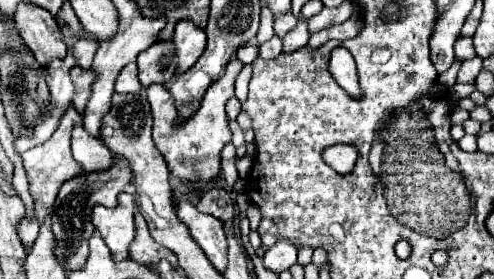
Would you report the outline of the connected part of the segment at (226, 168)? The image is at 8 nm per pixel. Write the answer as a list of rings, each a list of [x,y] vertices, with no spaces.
[[[231,58],[225,74],[207,88],[197,112],[189,118],[179,118],[177,106],[169,90],[161,84],[151,84],[147,88],[147,99],[150,104],[151,114],[153,114],[153,140],[159,152],[163,154],[171,174],[185,182],[191,192],[201,192],[211,180],[219,176],[219,154],[221,154],[221,172],[223,178],[229,186],[235,184],[237,180],[237,168],[235,168],[235,146],[231,142],[231,130],[227,124],[227,114],[225,114],[225,104],[229,98],[233,98],[233,82],[237,74],[241,72],[243,64],[239,58]]]

